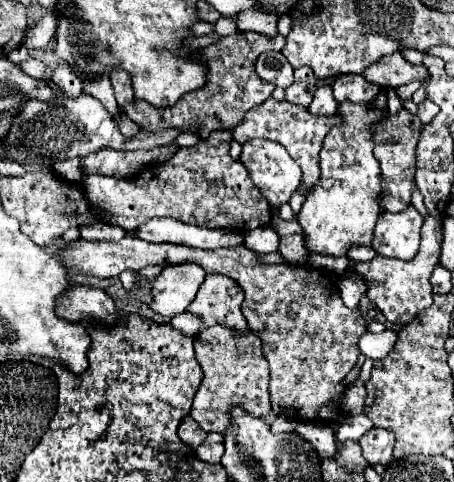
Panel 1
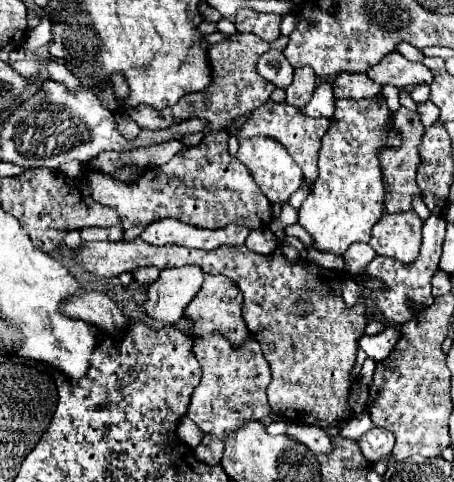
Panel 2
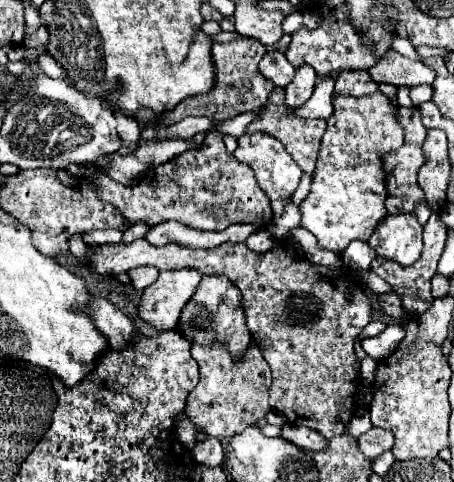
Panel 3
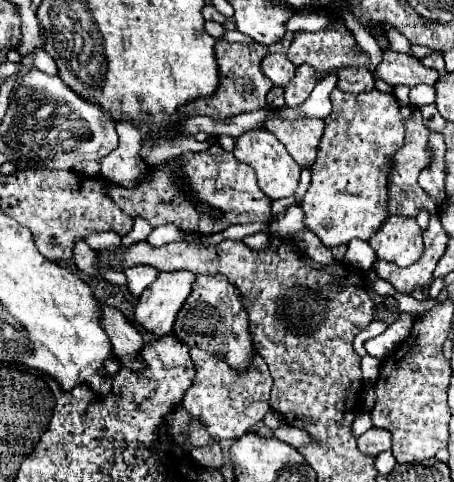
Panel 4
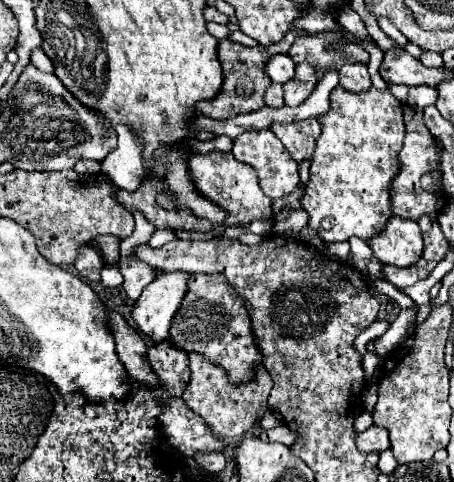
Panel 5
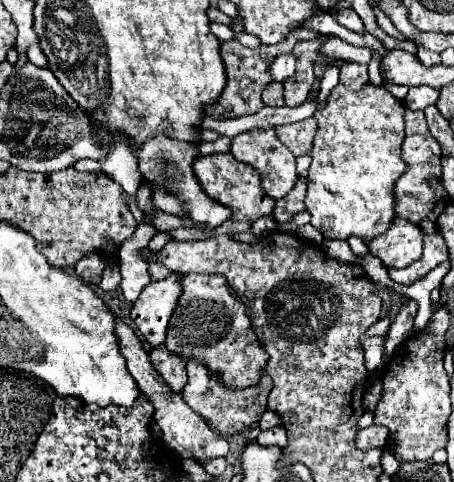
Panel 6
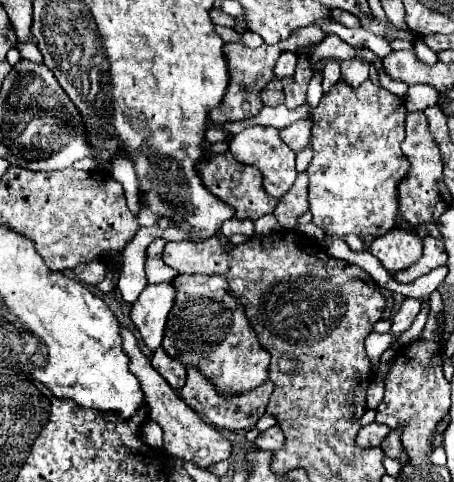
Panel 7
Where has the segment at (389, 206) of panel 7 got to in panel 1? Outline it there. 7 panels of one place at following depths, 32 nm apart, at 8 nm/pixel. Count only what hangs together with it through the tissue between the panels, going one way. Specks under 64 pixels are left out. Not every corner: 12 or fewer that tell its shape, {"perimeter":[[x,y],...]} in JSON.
{"perimeter":[[342,102],[298,216],[308,254],[368,246],[380,216],[370,128]]}

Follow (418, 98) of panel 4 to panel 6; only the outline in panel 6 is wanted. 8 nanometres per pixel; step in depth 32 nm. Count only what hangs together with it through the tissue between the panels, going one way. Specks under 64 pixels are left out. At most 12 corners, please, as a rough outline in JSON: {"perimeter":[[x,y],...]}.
{"perimeter":[[428,86],[410,88],[404,104],[424,110],[436,104],[438,90]]}

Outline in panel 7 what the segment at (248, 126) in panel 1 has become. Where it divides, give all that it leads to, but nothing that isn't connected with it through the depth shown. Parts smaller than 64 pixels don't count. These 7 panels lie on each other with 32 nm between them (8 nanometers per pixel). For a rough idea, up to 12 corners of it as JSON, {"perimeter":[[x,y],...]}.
{"perimeter":[[304,118],[280,128],[294,154],[310,146],[314,122]]}

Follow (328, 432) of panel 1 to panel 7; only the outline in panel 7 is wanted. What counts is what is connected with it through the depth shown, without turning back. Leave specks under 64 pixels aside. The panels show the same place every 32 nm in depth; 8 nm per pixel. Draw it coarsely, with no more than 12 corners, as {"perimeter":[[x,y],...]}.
{"perimeter":[[280,426],[260,432],[254,444],[262,450],[280,450]]}

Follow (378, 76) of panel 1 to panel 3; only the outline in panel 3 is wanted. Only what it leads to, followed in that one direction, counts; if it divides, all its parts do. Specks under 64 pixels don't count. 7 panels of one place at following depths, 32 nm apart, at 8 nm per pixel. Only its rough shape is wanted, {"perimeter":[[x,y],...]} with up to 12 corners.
{"perimeter":[[398,52],[368,70],[374,82],[432,84],[434,72]]}

